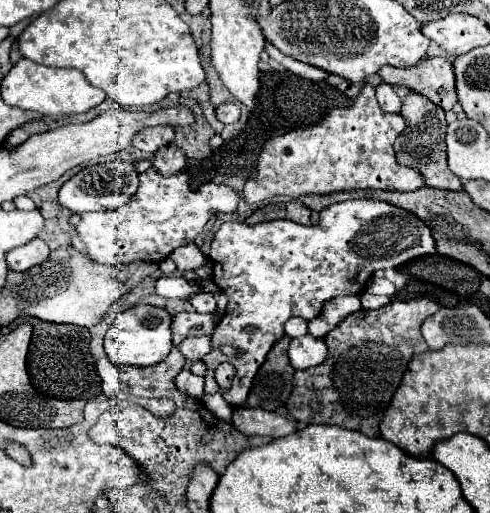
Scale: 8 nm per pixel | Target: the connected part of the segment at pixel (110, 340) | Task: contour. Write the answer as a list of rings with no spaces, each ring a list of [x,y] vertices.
[[[133,306],[117,316],[113,326],[107,330],[105,336],[105,350],[107,357],[113,364],[119,366],[153,366],[165,360],[171,344],[171,314],[165,308],[157,306]]]

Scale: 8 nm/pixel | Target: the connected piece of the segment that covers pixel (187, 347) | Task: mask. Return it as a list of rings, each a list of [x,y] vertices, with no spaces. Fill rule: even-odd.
[[[195,336],[195,338],[185,338],[179,346],[181,354],[187,360],[203,360],[205,354],[211,350],[211,338],[209,336]]]

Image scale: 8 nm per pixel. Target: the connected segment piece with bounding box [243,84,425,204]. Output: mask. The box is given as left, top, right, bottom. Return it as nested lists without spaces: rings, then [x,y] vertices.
[[[365,84],[361,94],[355,98],[349,108],[333,108],[325,120],[315,126],[299,126],[283,136],[273,136],[264,144],[258,159],[257,176],[249,178],[243,190],[245,202],[261,202],[277,194],[285,194],[291,198],[299,198],[303,194],[331,194],[339,190],[419,190],[425,186],[425,176],[417,168],[401,166],[393,152],[393,142],[403,130],[401,114],[387,114],[379,108],[375,100],[375,88]]]

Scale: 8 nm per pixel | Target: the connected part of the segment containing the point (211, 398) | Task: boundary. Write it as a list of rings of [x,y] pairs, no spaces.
[[[203,394],[201,400],[203,400],[203,404],[207,406],[207,410],[209,410],[211,414],[217,414],[217,418],[231,420],[233,408],[231,408],[231,404],[227,404],[227,402],[223,400],[221,394]]]

